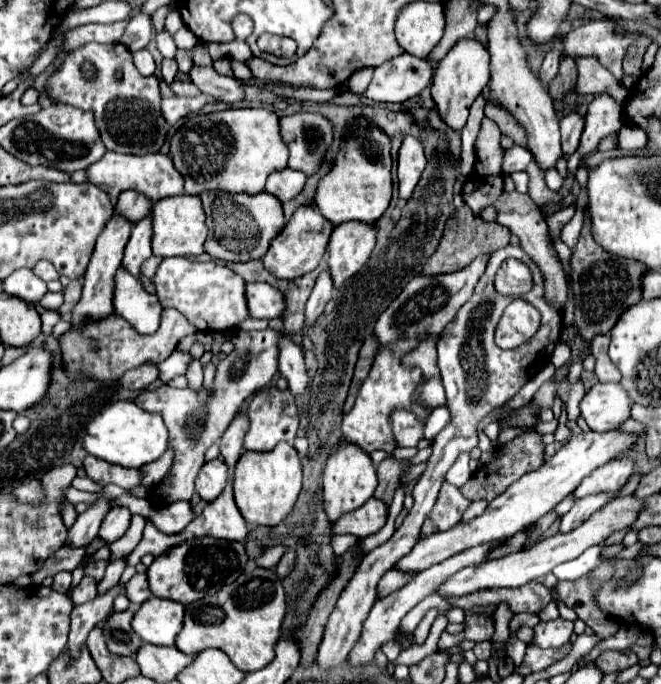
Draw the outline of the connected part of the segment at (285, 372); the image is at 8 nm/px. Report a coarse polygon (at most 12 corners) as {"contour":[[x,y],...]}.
{"contour":[[281,335],[279,373],[293,395],[309,385],[303,351]]}

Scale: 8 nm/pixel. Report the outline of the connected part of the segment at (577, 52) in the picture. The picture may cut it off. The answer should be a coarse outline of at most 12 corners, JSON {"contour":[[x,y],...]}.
{"contour":[[593,21],[563,39],[563,57],[597,57],[623,85],[635,35]]}

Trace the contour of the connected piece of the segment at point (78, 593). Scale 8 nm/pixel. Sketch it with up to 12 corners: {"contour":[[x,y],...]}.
{"contour":[[87,575],[71,591],[75,605],[97,595],[97,581]]}

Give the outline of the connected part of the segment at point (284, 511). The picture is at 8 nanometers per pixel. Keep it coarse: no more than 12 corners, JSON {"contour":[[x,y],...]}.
{"contour":[[291,443],[243,451],[233,471],[247,523],[277,525],[301,491]]}

